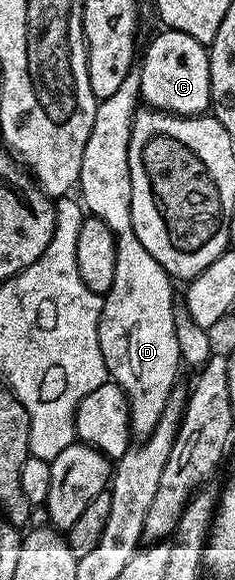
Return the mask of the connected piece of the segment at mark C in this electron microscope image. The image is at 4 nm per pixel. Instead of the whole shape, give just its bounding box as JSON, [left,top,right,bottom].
[139,28,211,117]

